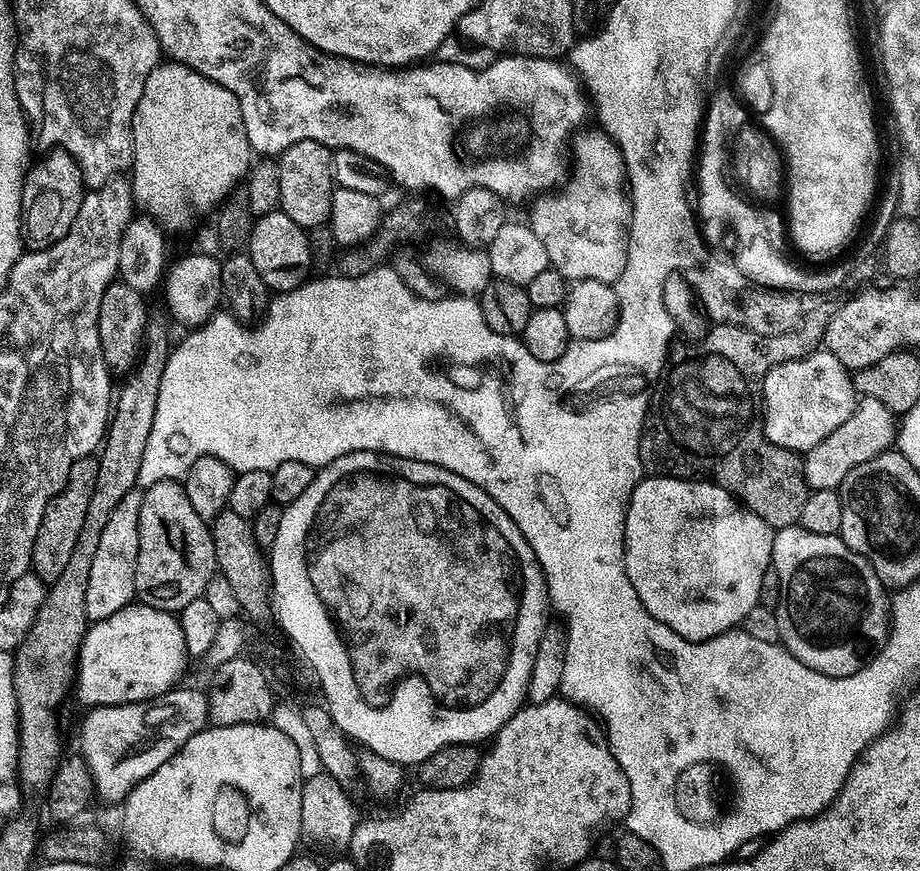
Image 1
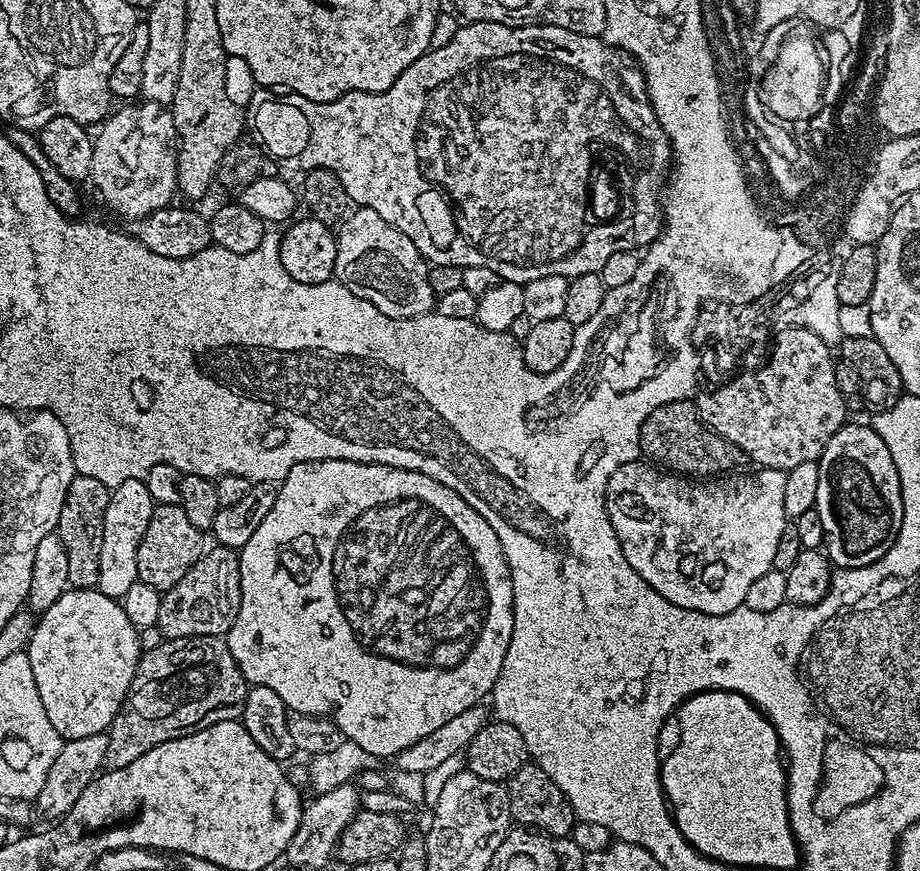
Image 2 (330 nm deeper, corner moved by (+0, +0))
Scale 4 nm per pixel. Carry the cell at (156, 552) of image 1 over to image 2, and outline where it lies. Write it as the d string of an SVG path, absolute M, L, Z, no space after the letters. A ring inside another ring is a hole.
M158 504L150 514L150 526L146 526L146 534L142 534L142 542L138 546L139 583L154 586L161 594L176 585L178 581L198 562L205 551L206 543L201 529L186 518L186 510L179 504Z

